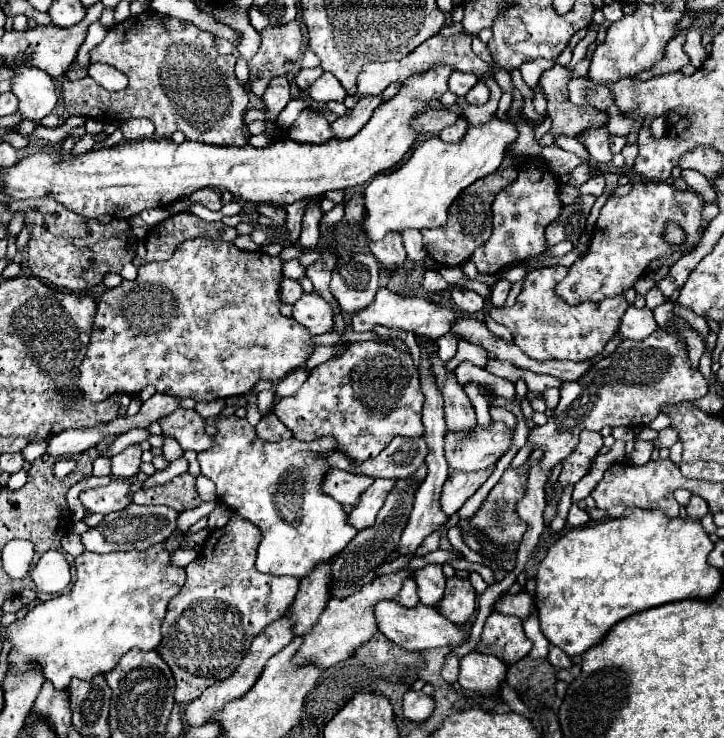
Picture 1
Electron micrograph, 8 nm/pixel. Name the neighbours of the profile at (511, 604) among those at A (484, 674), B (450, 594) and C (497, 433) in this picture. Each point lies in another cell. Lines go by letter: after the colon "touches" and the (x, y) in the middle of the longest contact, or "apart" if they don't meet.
A: apart
B: apart
C: apart

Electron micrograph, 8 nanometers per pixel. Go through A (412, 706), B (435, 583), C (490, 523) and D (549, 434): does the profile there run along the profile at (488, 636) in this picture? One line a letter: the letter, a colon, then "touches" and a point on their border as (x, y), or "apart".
A: apart
B: apart
C: apart
D: touches (483, 630)

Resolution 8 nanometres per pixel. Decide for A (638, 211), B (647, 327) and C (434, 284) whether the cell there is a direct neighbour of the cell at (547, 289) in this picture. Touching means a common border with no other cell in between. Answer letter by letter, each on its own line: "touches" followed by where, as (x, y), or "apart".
A: touches (580, 302)
B: touches (621, 318)
C: apart

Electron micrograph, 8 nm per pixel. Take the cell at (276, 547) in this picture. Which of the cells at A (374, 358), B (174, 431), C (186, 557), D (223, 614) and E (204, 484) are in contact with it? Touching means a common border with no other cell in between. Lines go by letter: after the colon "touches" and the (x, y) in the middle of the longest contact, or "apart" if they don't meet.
A: touches (318, 438)
B: touches (209, 447)
C: apart
D: touches (257, 549)
E: touches (213, 484)

